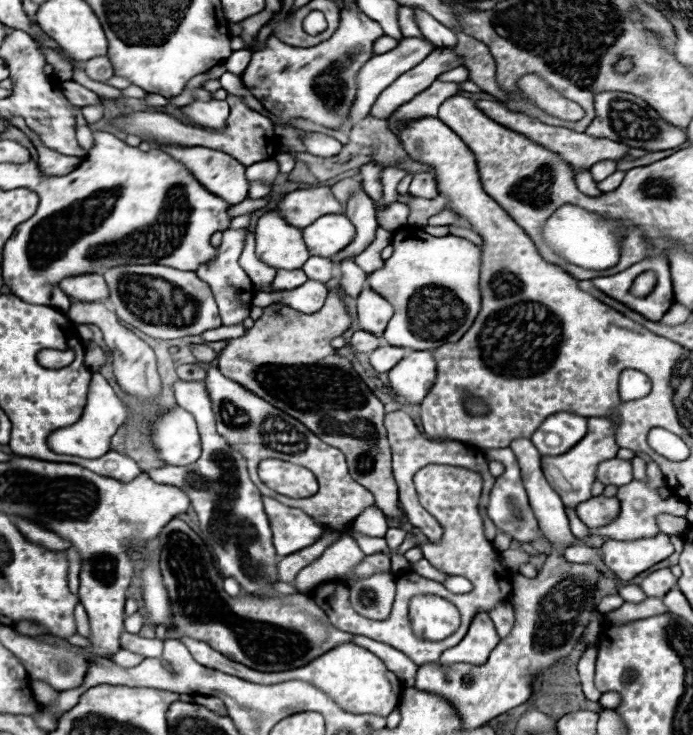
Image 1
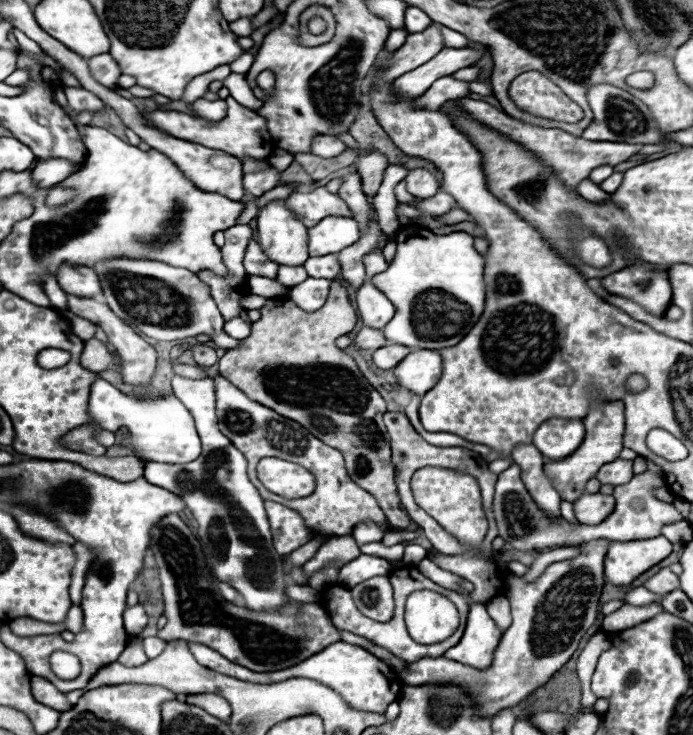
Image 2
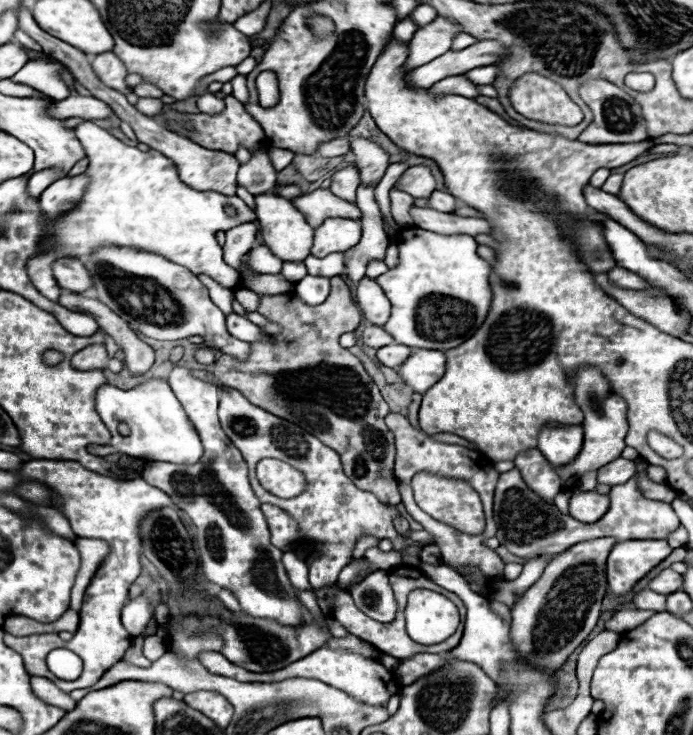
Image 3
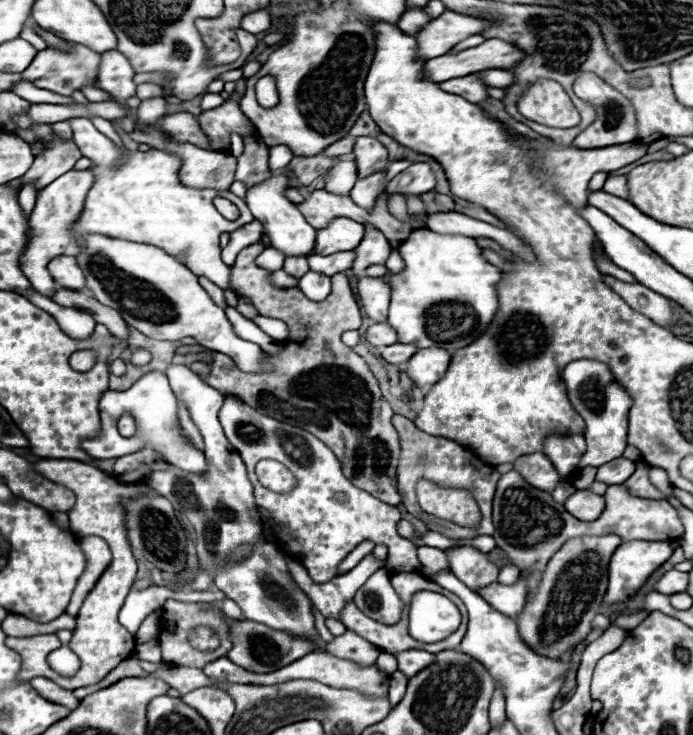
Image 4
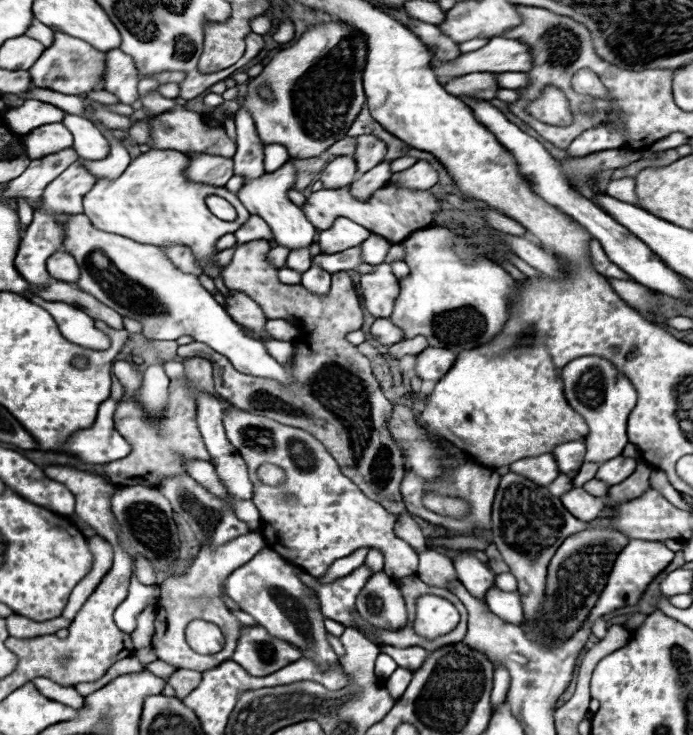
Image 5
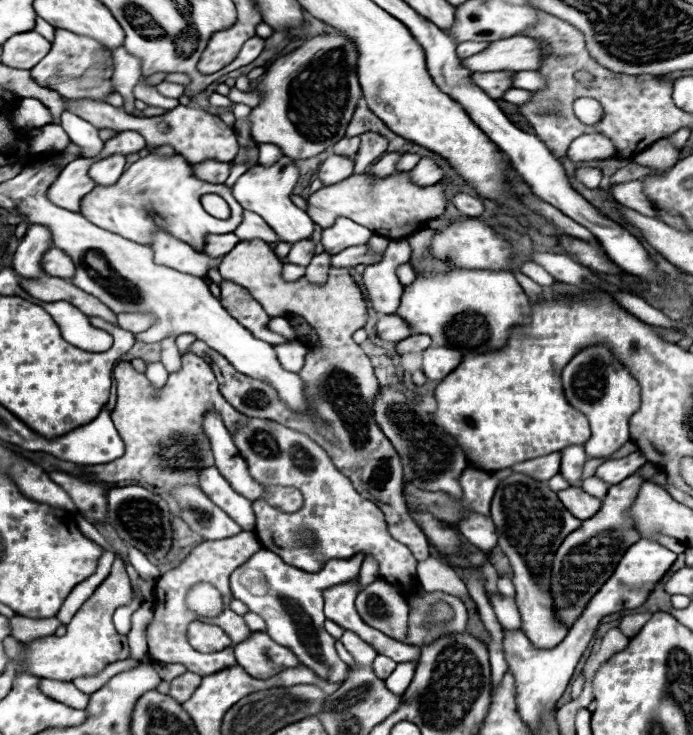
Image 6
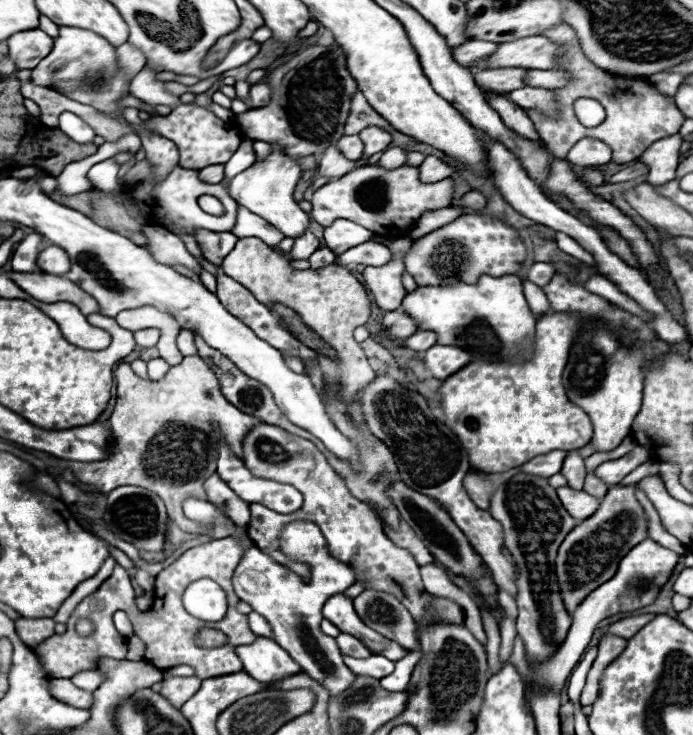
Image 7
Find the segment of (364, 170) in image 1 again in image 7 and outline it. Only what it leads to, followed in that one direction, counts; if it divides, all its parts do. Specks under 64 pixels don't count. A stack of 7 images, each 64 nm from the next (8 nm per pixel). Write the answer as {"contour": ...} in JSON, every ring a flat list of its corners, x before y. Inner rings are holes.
{"contour":[[376,126,364,128,364,130,360,132,360,138,362,138,362,142,364,142,362,160,366,160,366,158,370,158,370,156,374,156,374,154,378,154,378,152,382,152,382,150,386,150,386,148,390,146,390,142,392,142,390,134,384,132,384,130,380,130,380,128,376,128]]}

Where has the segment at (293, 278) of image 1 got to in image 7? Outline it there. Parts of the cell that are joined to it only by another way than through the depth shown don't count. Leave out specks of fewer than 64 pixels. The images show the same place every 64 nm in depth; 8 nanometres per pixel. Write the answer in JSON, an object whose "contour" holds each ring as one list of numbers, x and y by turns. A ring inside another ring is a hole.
{"contour":[[308,230,302,236,294,238,294,248,290,250,290,256,292,256,292,260,308,260,310,254,314,254,314,250,318,250,318,240]]}

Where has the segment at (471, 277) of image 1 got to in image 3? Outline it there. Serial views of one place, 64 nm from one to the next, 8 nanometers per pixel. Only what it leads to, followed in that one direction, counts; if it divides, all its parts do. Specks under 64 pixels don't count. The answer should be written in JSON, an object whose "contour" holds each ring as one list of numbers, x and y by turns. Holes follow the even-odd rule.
{"contour":[[406,228,396,242,400,252,400,262,396,268,390,268,386,274,380,274,376,282,382,286,386,296,392,302,392,316,386,322,386,332,392,334,396,344,404,344,410,348,426,348,426,350,448,350,460,346,464,340,478,330,484,322,490,308,490,264,476,254,476,240,468,234,436,234,422,228]]}

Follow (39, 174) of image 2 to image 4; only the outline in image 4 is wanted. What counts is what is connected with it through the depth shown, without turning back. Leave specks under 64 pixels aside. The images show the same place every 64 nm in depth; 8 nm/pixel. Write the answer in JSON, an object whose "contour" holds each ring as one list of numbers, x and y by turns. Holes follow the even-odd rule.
{"contour":[[32,182,32,184,26,184,26,186,20,188,20,204,22,204,22,208,24,208,26,214,30,214,32,208,34,208,36,192,38,192,38,188,36,188,34,182]]}

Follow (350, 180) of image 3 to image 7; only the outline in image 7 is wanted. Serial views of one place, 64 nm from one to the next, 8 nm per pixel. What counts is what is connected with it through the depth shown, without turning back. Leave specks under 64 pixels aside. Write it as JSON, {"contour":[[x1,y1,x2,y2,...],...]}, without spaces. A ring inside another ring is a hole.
{"contour":[[330,146,330,148,324,150,324,158,322,158,320,166,318,166,318,174,320,176,336,180,342,174,348,174,350,170,354,170,354,162,348,160,348,158,344,158,334,146]]}

